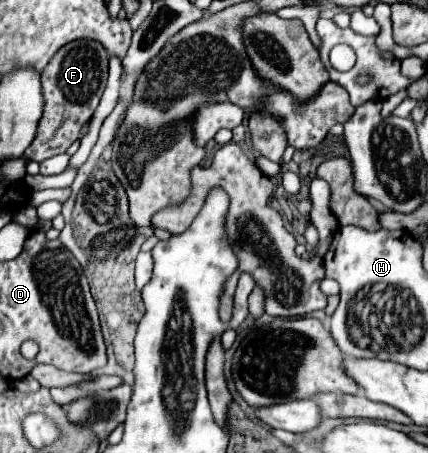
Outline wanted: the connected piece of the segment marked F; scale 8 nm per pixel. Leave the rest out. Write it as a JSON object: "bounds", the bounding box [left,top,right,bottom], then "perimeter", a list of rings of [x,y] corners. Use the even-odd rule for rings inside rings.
{"bounds":[25,42,109,162],"perimeter":[[[73,42],[63,46],[41,74],[45,108],[37,126],[35,140],[25,150],[25,158],[43,162],[55,154],[63,154],[75,140],[79,140],[81,126],[93,116],[107,84],[109,54],[99,42]]]}

